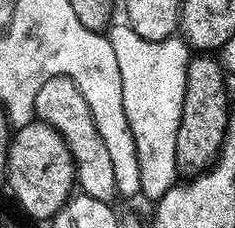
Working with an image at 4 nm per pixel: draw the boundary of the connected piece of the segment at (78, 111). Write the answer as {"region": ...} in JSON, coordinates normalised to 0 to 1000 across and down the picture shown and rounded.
{"region":[[[226,333],[191,351],[191,368],[174,368],[157,399],[145,513],[170,535],[209,539],[277,614],[319,706],[332,829],[434,886],[485,890],[506,829],[498,789],[481,789],[481,715],[430,614],[430,579],[413,579],[413,544],[396,544],[396,491],[379,456],[362,456],[362,421],[345,421],[345,386],[328,386],[328,368],[277,333]]]}

